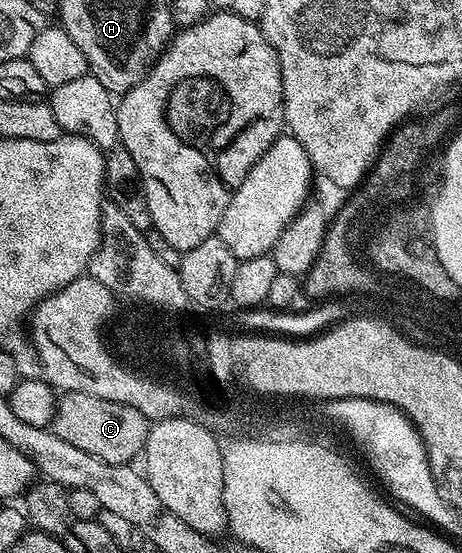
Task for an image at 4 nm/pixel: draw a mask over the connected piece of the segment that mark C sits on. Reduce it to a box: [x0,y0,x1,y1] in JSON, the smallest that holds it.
[50,390,149,464]

